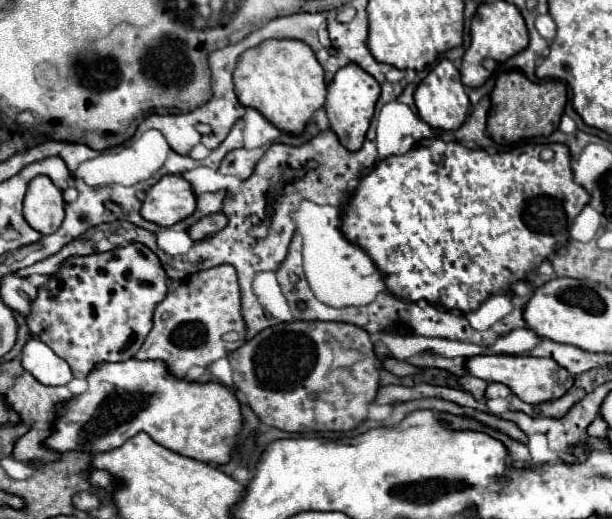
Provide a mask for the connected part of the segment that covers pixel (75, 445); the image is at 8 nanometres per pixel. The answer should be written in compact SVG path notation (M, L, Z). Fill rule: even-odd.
M125 360L115 364L97 364L89 376L89 390L65 402L65 406L57 406L57 414L53 416L53 426L49 438L45 438L45 448L55 450L59 454L65 452L87 452L95 456L99 452L115 450L119 444L125 444L133 434L145 432L157 444L183 454L187 458L197 458L205 464L223 466L231 460L231 452L237 446L241 426L241 402L237 396L223 386L221 382L195 382L189 378L175 378L169 374L169 366L161 360Z

